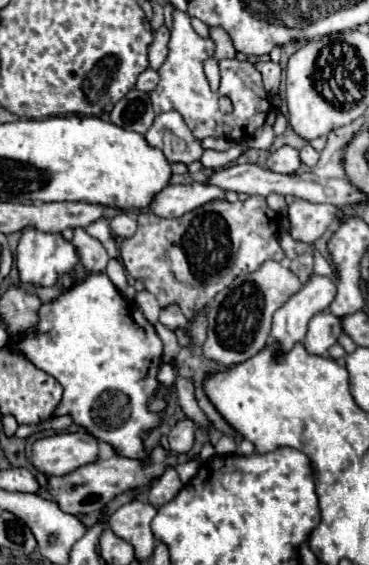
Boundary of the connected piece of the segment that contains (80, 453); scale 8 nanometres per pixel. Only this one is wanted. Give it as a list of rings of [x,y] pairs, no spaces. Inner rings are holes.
[[[88,432],[56,434],[34,442],[32,464],[48,476],[64,476],[98,460],[98,440]]]

